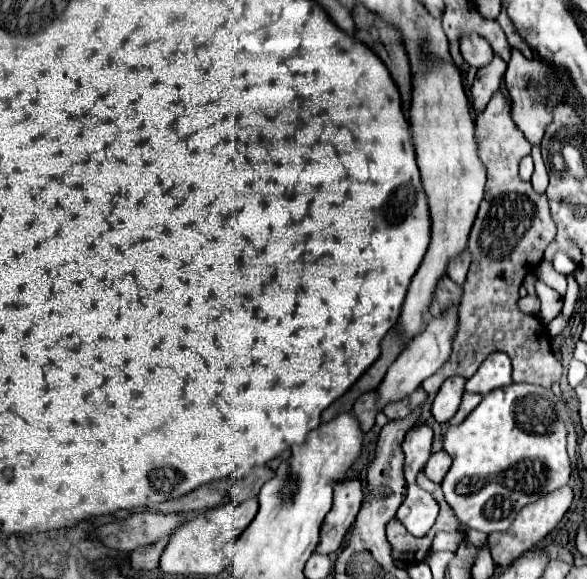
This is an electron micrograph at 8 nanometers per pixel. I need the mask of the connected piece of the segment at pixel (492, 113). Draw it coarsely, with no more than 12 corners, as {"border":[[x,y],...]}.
{"border":[[494,93],[476,117],[486,189],[450,359],[422,387],[506,351],[514,383],[560,379],[518,287],[556,235],[518,175],[532,145]]}

